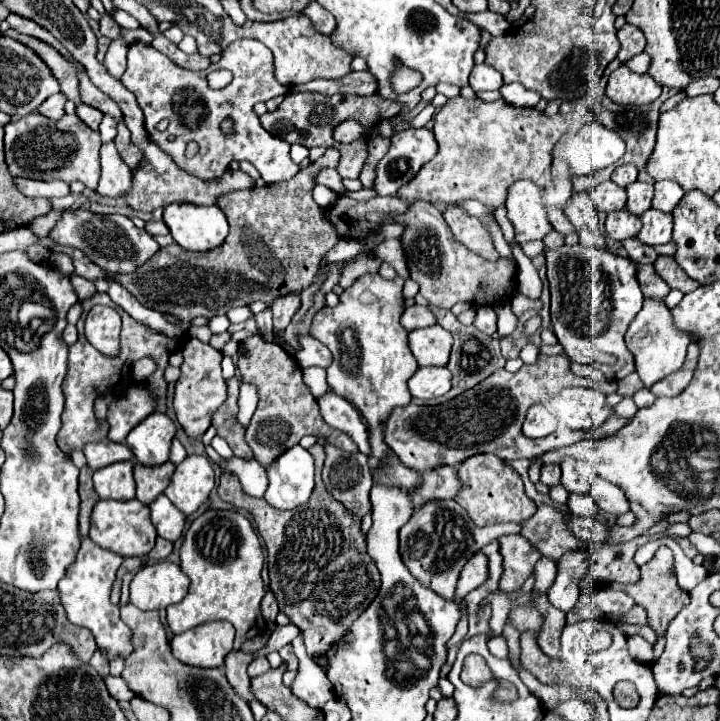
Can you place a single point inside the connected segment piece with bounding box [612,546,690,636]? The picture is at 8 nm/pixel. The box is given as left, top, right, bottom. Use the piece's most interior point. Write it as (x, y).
(657, 591)

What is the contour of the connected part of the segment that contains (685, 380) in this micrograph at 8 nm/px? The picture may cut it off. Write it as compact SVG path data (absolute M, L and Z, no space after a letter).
M690 342L688 346L688 354L686 354L686 362L682 366L682 370L678 370L676 374L670 374L668 378L656 382L650 392L654 396L678 396L692 380L692 374L694 374L694 368L696 368L696 362L698 362L698 354L700 354L700 348L696 342Z

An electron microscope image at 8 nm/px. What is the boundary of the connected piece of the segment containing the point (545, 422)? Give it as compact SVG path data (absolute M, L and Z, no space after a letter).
M534 404L526 414L522 430L528 438L544 438L556 430L556 418L542 404Z

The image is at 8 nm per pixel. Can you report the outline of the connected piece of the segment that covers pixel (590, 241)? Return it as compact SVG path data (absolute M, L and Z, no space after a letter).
M586 192L574 194L570 198L570 202L564 208L564 214L568 216L568 220L574 224L578 236L580 236L580 244L582 246L590 246L590 248L600 248L606 250L606 238L598 228L598 216L596 216L596 208L594 202L590 200L590 196Z

